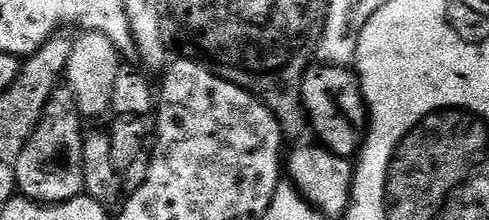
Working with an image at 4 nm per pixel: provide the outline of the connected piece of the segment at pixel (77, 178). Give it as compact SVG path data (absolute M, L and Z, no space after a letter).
M67 85L57 87L46 105L38 126L32 130L27 145L22 149L16 166L16 185L19 194L35 203L65 203L84 194L82 177L82 149L85 128L80 128L82 116L74 93Z

